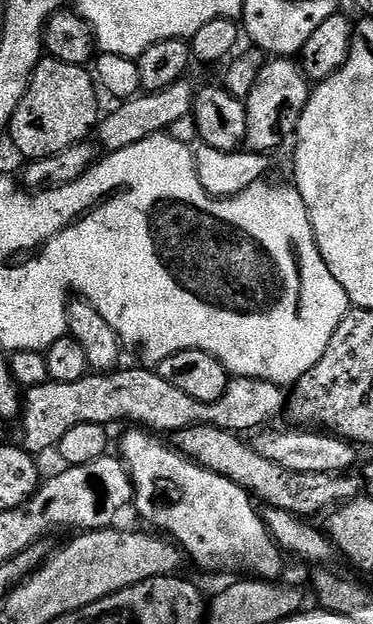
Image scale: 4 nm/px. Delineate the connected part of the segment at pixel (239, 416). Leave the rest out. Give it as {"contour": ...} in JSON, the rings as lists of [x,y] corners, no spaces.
{"contour":[[[146,365],[137,366],[123,366],[113,373],[88,373],[80,381],[47,381],[39,387],[29,388],[25,392],[20,412],[21,446],[38,457],[41,451],[53,452],[64,433],[68,433],[68,429],[76,429],[76,425],[111,425],[118,422],[141,425],[154,433],[177,433],[194,426],[214,426],[235,433],[254,433],[273,424],[270,422],[285,412],[288,402],[287,392],[279,384],[237,377],[231,378],[224,393],[216,401],[196,401],[196,397],[188,397],[184,389],[176,389],[176,385],[164,381],[157,370]]]}

